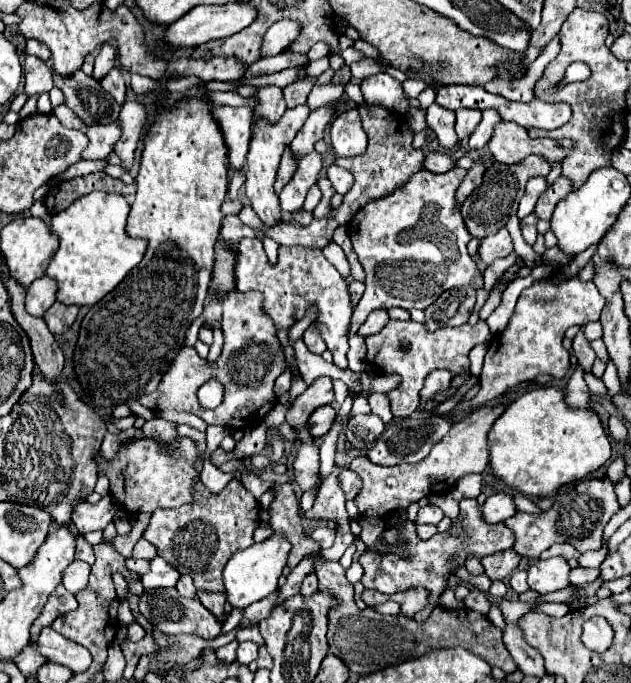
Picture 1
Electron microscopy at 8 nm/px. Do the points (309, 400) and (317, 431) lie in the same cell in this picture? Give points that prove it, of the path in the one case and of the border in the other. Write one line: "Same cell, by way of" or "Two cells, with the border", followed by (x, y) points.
Two cells, with the border (307, 426), (310, 415), (312, 415), (312, 413), (318, 407), (327, 404), (333, 404)

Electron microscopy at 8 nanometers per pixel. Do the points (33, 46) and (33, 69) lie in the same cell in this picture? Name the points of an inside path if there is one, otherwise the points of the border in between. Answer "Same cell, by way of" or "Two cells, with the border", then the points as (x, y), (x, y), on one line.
Two cells, with the border (27, 55), (35, 55), (36, 57), (42, 59), (42, 61), (50, 63)

